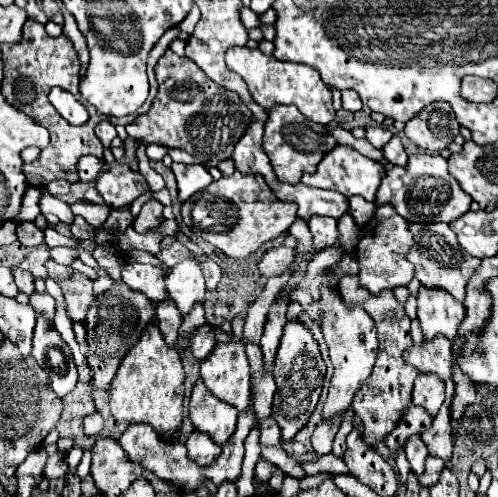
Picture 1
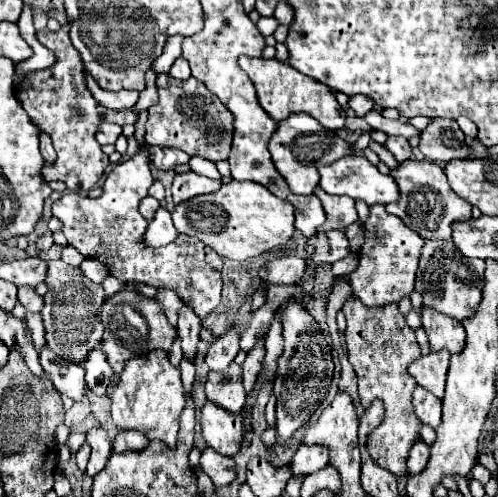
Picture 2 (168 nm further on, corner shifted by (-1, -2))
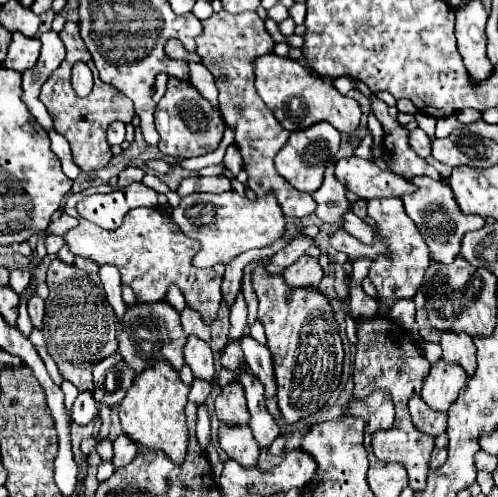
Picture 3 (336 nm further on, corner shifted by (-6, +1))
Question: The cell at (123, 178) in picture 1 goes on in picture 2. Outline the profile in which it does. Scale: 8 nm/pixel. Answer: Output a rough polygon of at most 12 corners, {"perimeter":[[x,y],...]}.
{"perimeter":[[151,153],[117,163],[101,197],[63,193],[67,243],[125,283],[169,287],[203,319],[221,271],[179,235],[143,245]]}

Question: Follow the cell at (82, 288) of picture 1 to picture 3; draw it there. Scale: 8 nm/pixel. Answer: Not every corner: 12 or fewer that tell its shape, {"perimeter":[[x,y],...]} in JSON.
{"perimeter":[[54,258],[42,334],[64,380],[94,392],[118,350],[100,276]]}

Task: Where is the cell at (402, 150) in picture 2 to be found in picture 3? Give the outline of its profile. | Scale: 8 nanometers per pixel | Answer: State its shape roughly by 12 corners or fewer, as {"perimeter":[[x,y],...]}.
{"perimeter":[[420,128],[410,132],[410,146],[420,158],[432,152],[432,140]]}

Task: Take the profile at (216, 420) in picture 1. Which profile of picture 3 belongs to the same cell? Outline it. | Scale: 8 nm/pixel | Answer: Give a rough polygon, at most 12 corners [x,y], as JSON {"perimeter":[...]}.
{"perimeter":[[220,424],[220,448],[242,468],[258,464],[250,426]]}

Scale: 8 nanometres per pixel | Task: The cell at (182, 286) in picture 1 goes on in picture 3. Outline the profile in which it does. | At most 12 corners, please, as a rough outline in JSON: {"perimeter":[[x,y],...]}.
{"perimeter":[[190,336],[184,346],[194,378],[214,380],[214,356],[204,340]]}

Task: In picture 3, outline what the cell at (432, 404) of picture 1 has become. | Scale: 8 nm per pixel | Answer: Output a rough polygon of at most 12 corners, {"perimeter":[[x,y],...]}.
{"perimeter":[[420,396],[408,402],[420,432],[446,432],[446,414],[430,410]]}

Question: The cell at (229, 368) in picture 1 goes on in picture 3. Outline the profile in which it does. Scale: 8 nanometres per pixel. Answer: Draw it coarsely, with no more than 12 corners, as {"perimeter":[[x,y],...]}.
{"perimeter":[[230,382],[216,398],[226,426],[250,422],[240,384]]}

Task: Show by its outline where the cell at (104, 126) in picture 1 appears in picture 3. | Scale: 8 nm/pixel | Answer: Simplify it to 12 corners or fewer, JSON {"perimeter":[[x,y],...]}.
{"perimeter":[[112,122],[108,128],[108,142],[124,142],[124,124]]}

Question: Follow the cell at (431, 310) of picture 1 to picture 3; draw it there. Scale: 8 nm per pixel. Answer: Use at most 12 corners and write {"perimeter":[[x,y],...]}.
{"perimeter":[[440,334],[444,360],[468,376],[476,370],[476,346],[468,334]]}

